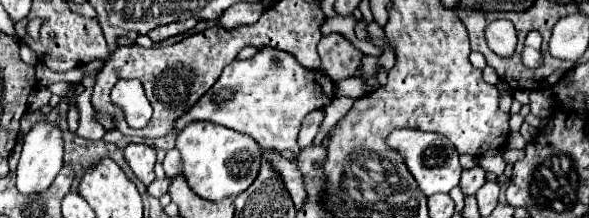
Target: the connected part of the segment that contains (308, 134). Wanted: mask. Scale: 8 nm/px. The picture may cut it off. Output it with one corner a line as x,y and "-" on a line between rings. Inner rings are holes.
317,109
317,111
309,113
309,115
303,119
301,129
299,129
299,137
297,137
297,143
301,145
301,149
303,149
303,147
309,147
309,143
313,143
315,135
317,135
317,131
319,131
319,125
321,125
321,121
323,121
323,117
325,117
323,109

